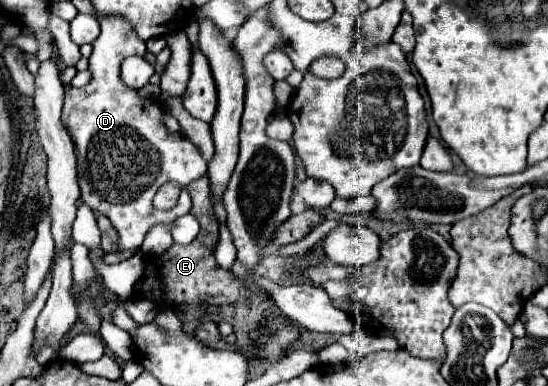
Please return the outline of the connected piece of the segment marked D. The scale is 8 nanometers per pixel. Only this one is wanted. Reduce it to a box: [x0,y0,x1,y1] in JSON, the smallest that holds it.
[62,16,208,250]

